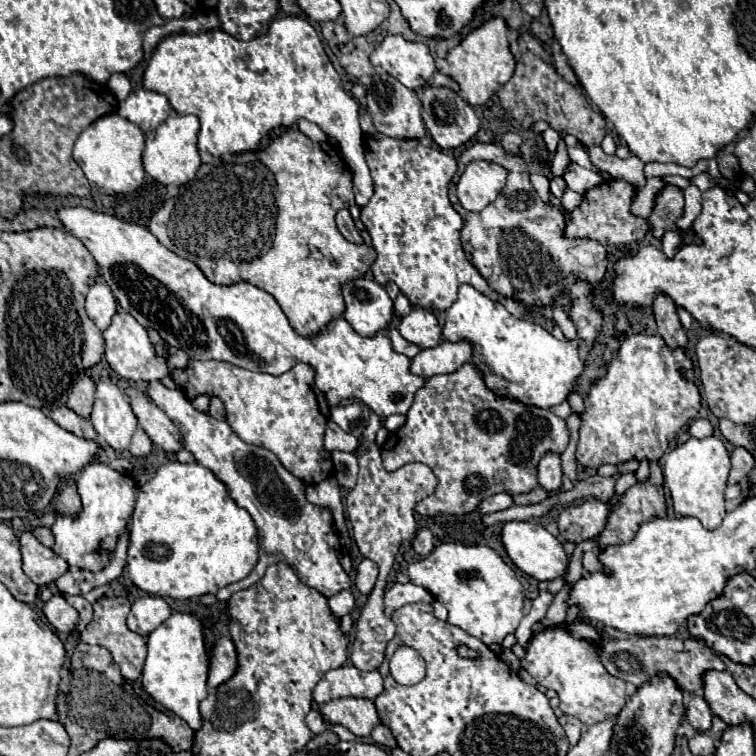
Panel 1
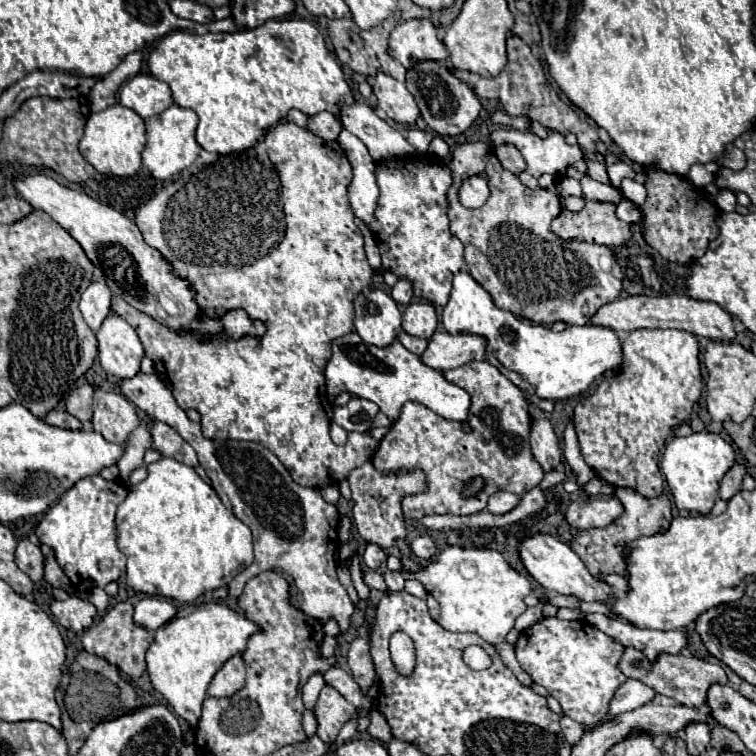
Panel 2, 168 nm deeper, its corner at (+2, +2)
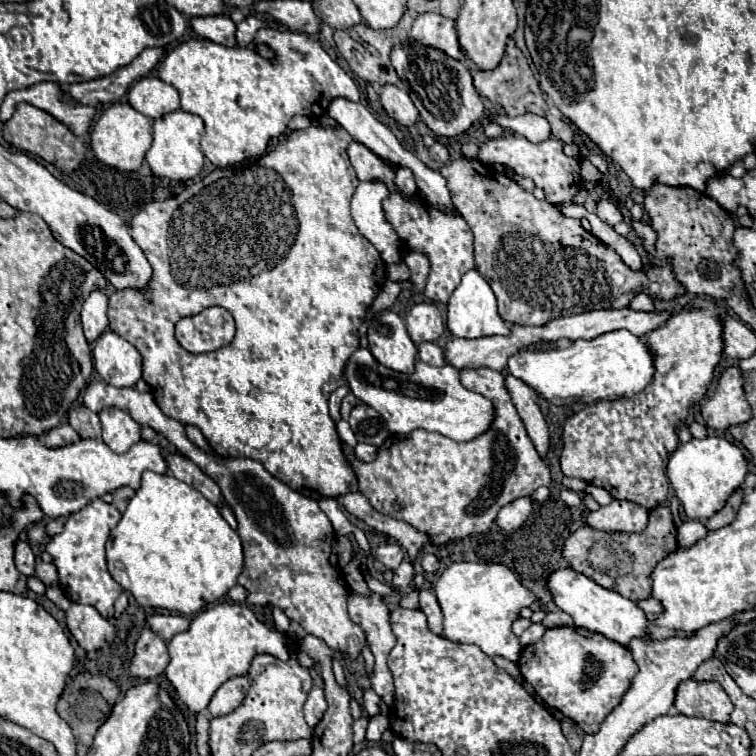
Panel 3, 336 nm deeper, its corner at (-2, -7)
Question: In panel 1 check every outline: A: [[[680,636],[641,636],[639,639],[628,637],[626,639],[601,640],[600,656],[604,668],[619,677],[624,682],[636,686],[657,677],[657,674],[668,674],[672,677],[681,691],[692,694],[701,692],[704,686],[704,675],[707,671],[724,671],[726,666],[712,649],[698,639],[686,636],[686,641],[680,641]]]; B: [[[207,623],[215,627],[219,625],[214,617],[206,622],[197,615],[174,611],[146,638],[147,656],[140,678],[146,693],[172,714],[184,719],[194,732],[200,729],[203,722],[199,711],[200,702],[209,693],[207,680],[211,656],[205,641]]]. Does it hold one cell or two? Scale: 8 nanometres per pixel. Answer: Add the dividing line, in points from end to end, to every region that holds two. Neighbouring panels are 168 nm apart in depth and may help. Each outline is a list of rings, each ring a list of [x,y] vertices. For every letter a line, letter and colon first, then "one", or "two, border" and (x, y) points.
A: one
B: one

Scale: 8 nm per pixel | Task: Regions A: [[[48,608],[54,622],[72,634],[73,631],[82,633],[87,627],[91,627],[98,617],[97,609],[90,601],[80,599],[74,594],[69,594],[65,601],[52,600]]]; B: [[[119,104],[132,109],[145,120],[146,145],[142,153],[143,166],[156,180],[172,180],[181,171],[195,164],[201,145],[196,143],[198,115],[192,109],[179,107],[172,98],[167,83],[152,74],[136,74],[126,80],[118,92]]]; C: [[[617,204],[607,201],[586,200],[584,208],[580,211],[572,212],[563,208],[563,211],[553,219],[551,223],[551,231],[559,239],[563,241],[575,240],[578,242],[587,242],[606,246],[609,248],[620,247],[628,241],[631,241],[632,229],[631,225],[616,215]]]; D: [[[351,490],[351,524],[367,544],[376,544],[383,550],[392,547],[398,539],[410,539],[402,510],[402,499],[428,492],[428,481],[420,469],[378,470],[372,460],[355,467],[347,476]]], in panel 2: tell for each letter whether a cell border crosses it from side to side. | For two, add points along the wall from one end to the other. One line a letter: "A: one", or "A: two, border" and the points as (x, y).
A: one
B: two, border (174, 104), (172, 103), (159, 114), (145, 120)
C: one
D: one

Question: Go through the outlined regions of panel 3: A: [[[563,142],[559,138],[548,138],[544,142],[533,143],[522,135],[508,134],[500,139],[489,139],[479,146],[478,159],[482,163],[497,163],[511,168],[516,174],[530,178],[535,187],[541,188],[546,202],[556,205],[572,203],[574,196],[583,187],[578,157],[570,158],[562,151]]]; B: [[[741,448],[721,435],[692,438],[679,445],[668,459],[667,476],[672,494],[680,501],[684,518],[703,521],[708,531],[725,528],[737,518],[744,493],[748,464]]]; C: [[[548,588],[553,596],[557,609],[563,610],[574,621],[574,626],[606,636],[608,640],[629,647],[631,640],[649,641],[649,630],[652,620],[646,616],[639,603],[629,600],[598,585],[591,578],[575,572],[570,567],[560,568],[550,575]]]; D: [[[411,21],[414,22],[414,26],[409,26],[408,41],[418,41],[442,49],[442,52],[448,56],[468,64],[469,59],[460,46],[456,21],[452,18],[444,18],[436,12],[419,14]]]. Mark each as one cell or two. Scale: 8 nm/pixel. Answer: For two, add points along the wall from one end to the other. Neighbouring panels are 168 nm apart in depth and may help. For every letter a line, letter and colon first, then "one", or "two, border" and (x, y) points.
A: one
B: two, border (743, 488), (737, 488), (718, 511), (703, 521)
C: one
D: one

